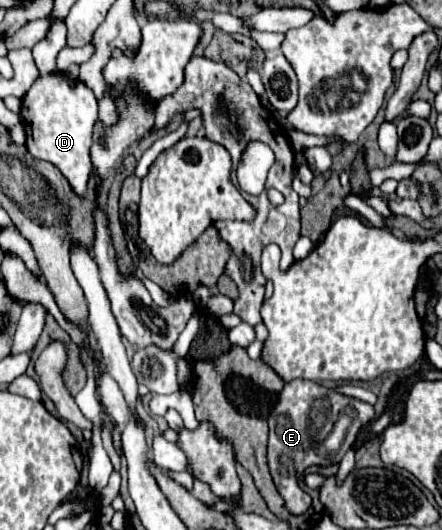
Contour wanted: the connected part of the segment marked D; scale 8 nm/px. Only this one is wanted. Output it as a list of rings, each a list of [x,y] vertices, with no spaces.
[[[49,73],[49,77],[39,77],[33,87],[25,93],[21,103],[21,121],[27,131],[27,149],[33,157],[53,163],[69,181],[77,197],[85,197],[89,175],[91,175],[91,135],[97,121],[97,97],[81,81],[69,85],[65,73]]]

